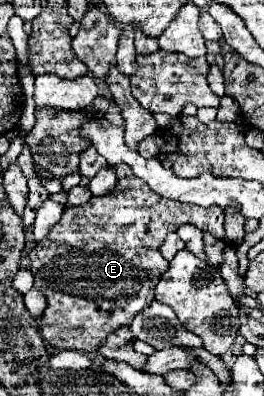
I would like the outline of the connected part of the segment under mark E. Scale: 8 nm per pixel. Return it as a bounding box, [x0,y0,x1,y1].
[29,163,225,353]

